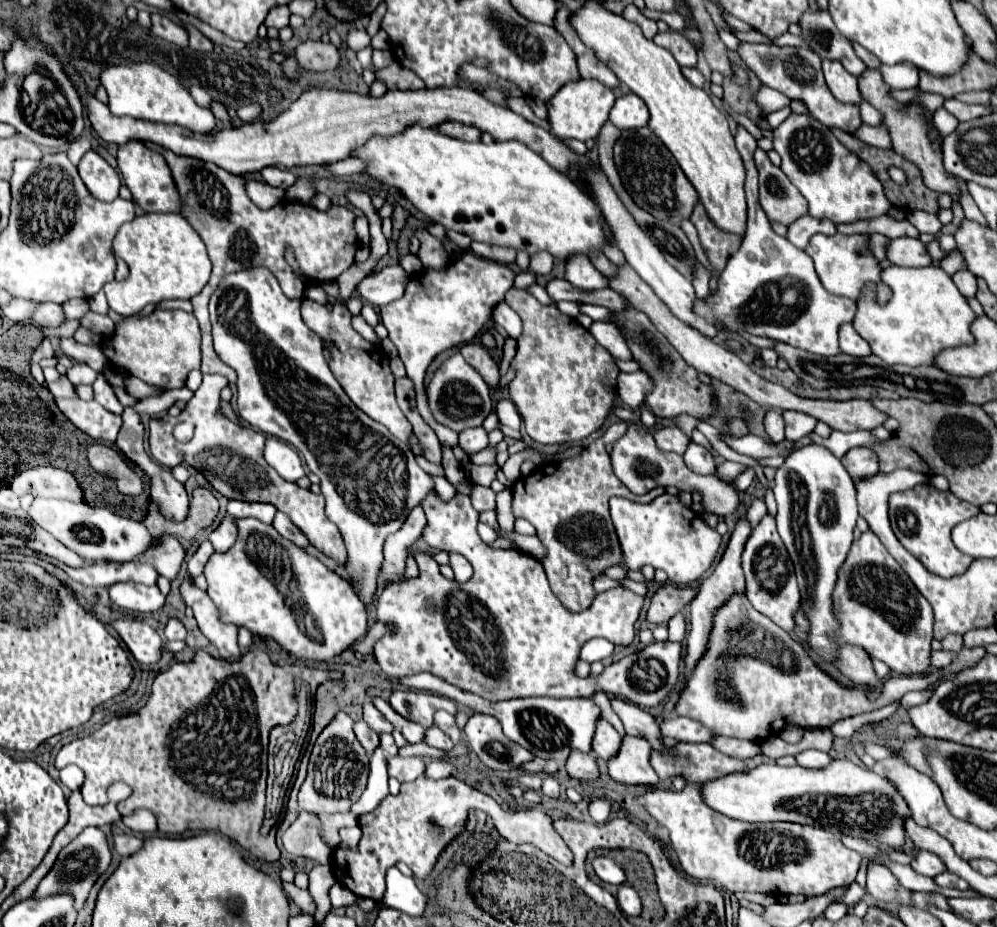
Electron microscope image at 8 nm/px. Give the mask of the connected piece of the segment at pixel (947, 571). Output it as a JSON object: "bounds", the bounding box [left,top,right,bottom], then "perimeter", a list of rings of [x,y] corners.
{"bounds":[889,484,981,578],"perimeter":[[[919,484],[907,492],[893,492],[893,496],[889,496],[889,520],[891,520],[891,528],[897,536],[897,540],[917,558],[921,560],[921,564],[941,576],[941,578],[951,578],[957,574],[963,574],[969,564],[973,562],[973,558],[969,558],[967,554],[959,552],[957,546],[951,540],[951,530],[955,524],[977,516],[981,510],[979,506],[973,506],[957,496],[953,496],[953,492],[943,492],[937,490],[931,484]]]}

